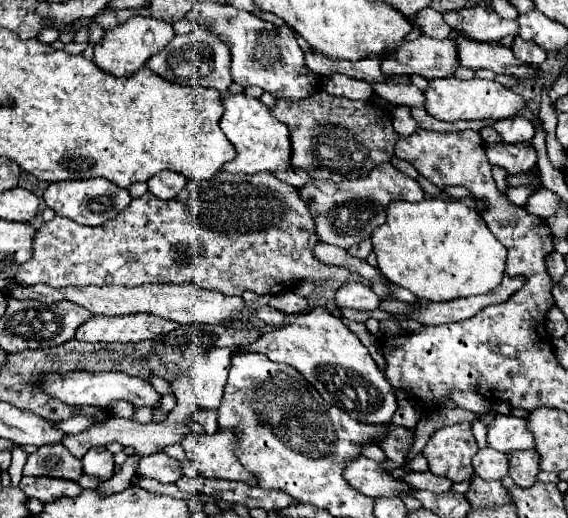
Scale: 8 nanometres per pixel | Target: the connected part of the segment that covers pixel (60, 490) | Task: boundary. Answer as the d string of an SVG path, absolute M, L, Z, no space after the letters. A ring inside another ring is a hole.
M22 476L20 488L28 498L38 498L42 502L56 502L60 498L74 498L84 488L74 480L64 478L38 478L38 476Z

